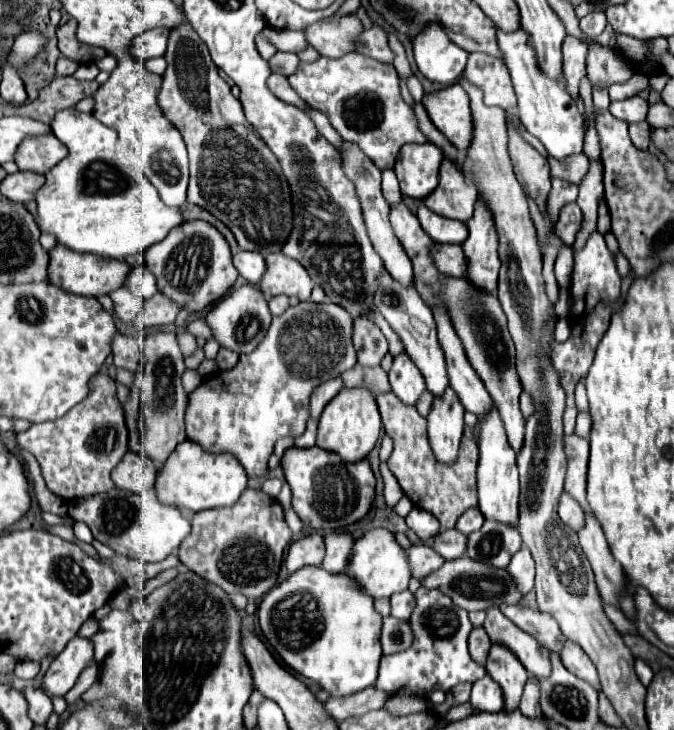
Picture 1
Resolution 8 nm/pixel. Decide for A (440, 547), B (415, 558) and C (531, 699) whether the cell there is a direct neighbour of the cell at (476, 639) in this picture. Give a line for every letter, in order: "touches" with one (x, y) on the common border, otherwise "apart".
A: apart
B: apart
C: apart

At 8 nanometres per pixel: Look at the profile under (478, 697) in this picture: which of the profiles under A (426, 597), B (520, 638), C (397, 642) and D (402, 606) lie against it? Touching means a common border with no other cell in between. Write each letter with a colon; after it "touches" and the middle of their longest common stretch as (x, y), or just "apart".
A: touches (479, 679)
B: apart
C: apart
D: apart

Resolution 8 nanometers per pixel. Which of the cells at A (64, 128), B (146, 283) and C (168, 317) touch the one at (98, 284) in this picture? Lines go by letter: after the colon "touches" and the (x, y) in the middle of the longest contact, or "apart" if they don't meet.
A: touches (88, 252)
B: touches (127, 275)
C: apart

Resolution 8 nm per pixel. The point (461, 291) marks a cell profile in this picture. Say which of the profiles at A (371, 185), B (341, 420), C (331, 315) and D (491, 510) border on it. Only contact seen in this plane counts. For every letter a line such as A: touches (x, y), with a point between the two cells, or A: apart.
A: touches (402, 246)
B: apart
C: apart
D: touches (504, 430)

